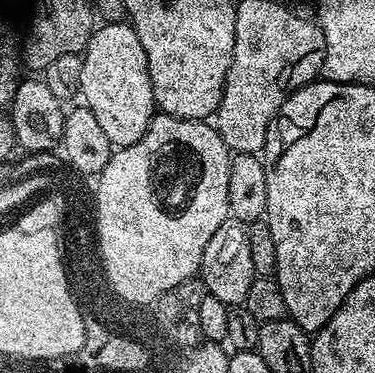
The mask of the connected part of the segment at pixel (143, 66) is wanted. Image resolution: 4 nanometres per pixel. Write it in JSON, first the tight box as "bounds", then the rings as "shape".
{"bounds":[80,21,155,148],"shape":[[[128,21],[105,22],[94,30],[87,48],[83,51],[83,80],[80,97],[91,112],[95,112],[95,120],[103,127],[103,133],[114,148],[135,144],[147,132],[155,113],[151,76],[147,68],[147,52]]]}

